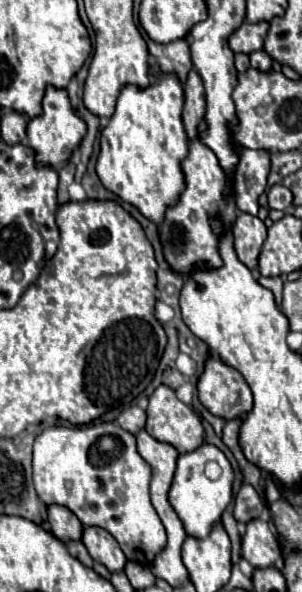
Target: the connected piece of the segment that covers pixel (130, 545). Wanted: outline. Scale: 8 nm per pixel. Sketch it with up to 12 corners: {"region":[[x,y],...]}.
{"region":[[115,423],[51,427],[33,485],[129,561],[167,545],[151,467]]}

